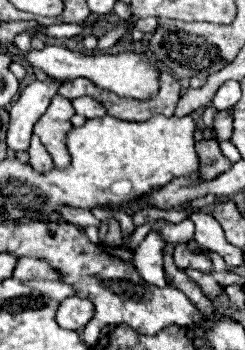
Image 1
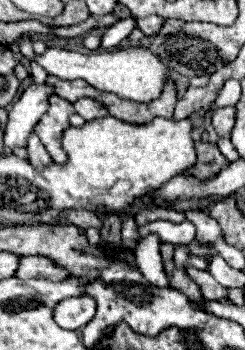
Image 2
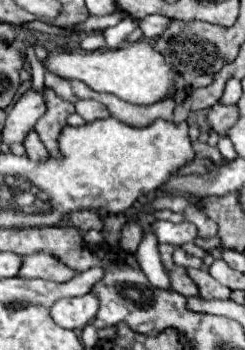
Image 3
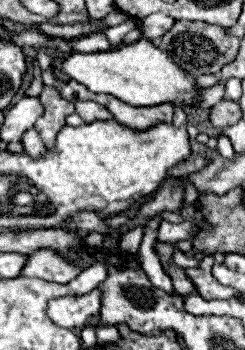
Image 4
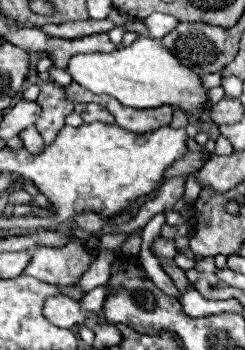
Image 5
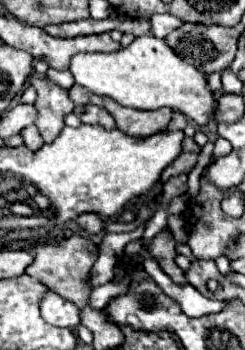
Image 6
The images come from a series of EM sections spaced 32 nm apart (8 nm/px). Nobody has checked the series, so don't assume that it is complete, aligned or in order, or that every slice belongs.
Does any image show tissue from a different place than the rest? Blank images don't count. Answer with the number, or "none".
none

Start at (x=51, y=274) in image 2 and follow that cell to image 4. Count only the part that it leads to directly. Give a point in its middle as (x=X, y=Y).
(x=49, y=265)

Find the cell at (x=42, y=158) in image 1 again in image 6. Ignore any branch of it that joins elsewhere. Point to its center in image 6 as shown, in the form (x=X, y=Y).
(x=33, y=140)

